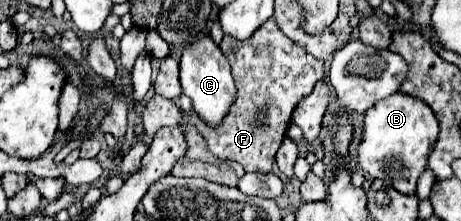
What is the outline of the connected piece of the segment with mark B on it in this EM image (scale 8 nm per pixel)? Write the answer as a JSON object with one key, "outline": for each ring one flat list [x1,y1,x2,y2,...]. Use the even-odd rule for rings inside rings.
{"outline":[[396,92,366,112,358,162,370,182,382,180,402,194,416,194,416,182,428,166,428,156,438,140,438,132,438,120,428,104]]}

